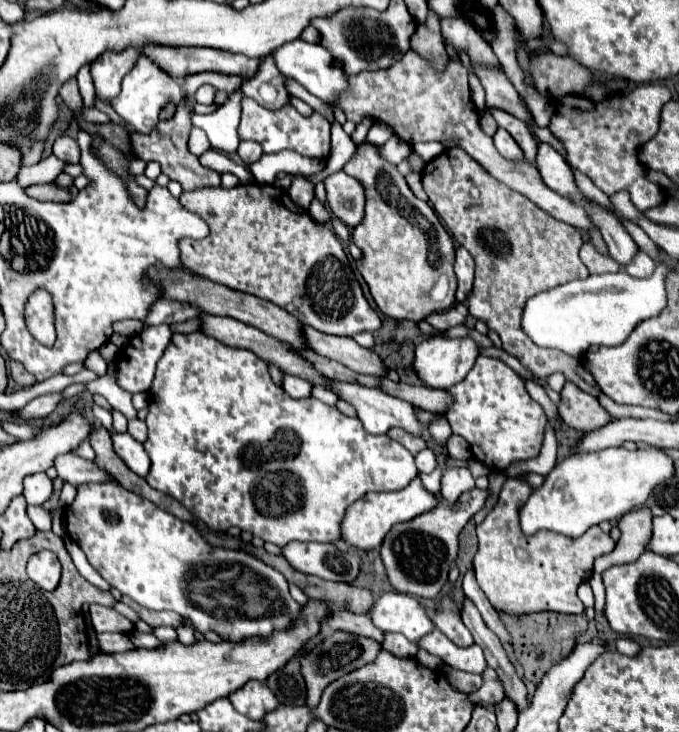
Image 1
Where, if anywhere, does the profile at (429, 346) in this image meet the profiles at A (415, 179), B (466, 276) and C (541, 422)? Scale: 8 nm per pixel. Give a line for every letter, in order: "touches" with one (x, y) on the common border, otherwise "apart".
A: apart
B: apart
C: touches (465, 376)

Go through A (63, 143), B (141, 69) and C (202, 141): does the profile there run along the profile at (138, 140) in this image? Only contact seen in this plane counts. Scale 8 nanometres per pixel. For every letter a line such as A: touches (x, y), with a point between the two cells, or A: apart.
A: apart
B: touches (149, 132)
C: touches (188, 145)

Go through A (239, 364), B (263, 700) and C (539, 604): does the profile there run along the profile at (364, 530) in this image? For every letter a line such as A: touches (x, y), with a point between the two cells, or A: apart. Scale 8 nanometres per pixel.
A: touches (364, 495)
B: apart
C: apart

